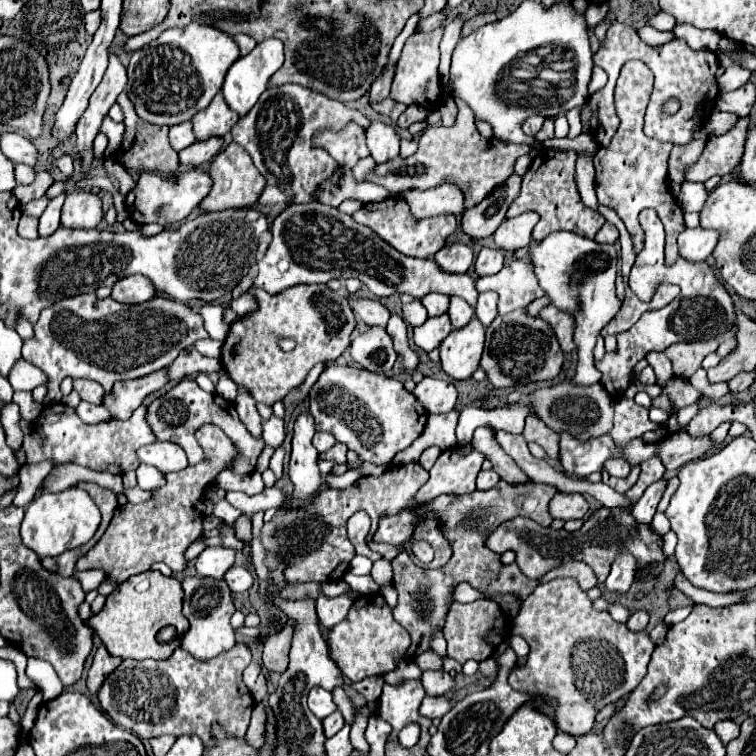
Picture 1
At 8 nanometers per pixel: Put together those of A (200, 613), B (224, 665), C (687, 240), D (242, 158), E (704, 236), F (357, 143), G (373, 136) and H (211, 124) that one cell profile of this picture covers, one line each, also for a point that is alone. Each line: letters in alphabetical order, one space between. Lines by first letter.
A
B
C E
D
F
G
H

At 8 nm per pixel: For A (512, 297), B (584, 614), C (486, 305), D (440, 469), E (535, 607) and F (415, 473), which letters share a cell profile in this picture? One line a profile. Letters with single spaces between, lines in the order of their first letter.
A
B E
C
D
F

